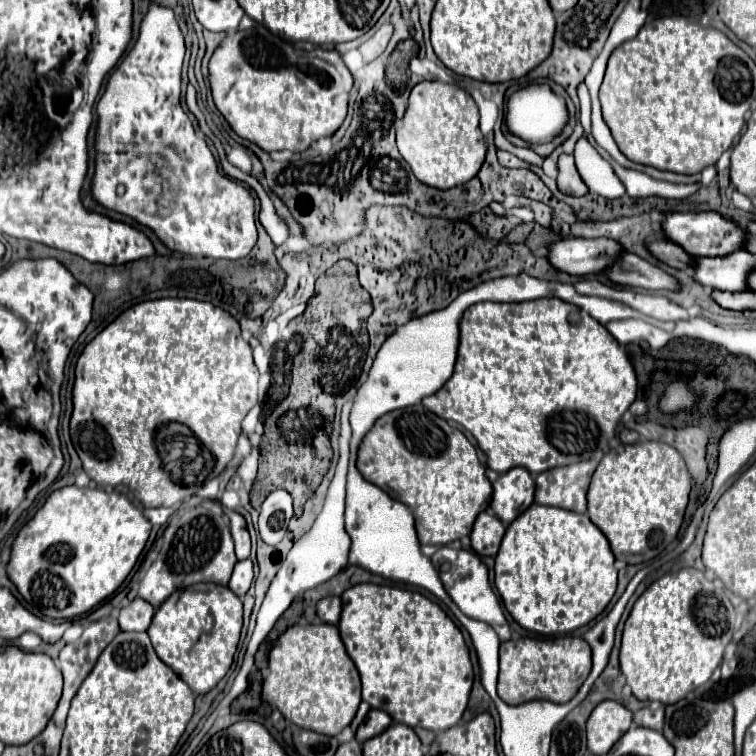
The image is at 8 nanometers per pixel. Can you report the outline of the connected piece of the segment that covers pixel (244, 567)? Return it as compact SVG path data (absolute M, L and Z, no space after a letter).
M240 560L234 566L234 572L232 572L232 578L230 578L228 586L238 598L244 598L250 584L252 584L252 562L250 560Z

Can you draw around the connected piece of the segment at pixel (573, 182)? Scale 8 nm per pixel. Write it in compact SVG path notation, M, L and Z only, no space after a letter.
M560 154L556 182L558 182L558 190L568 196L584 196L588 192L586 184L582 182L582 178L574 166L574 158L570 154Z

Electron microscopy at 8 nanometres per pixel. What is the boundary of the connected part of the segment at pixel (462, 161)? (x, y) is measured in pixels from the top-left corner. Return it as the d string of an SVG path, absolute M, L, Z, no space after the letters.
M420 82L412 88L402 126L396 130L396 144L398 144L402 158L408 162L408 166L412 168L416 178L422 184L442 188L442 190L448 190L448 188L468 182L480 170L484 156L486 156L484 136L478 128L476 102L462 88L458 88L454 84L442 84L442 82Z

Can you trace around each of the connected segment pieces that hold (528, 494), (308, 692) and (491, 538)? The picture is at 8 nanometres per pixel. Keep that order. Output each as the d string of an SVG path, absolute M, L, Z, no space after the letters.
M512 468L492 484L492 510L504 522L510 524L522 510L534 502L534 480L524 468Z
M294 624L288 628L272 646L268 654L268 676L262 684L262 700L276 706L288 722L294 722L302 728L314 730L318 734L340 734L346 726L350 726L358 704L360 704L360 676L354 662L348 658L344 644L340 640L338 628L330 624L308 624L298 626Z
M482 512L478 514L470 534L472 550L480 556L496 556L502 536L504 536L504 524L496 516Z

